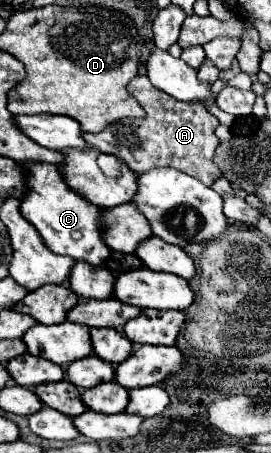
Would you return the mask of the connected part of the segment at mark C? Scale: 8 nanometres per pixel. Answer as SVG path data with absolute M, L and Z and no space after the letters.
M27 163L29 193L21 201L23 217L35 225L45 245L57 255L69 255L75 261L85 261L91 265L103 265L105 259L113 253L103 241L103 209L89 203L83 195L73 191L57 165L51 163Z

